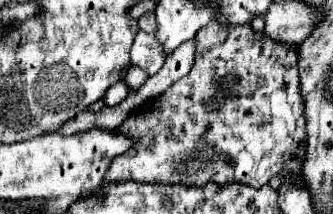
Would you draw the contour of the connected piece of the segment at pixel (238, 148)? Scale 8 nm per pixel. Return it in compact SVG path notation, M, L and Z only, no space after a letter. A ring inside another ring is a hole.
M211 19L211 23L207 27L203 27L197 33L197 53L195 53L195 63L191 67L191 71L181 77L177 83L173 83L163 95L159 95L157 99L151 99L147 103L143 103L141 107L137 107L137 111L133 111L123 123L121 123L121 131L125 135L131 135L133 139L137 139L137 145L127 151L125 155L113 159L113 165L109 167L105 181L143 181L143 183L183 183L183 185L205 185L209 181L215 183L245 183L253 189L263 187L265 183L269 183L269 179L281 171L285 171L285 167L297 167L297 171L301 169L301 163L305 159L305 139L307 139L307 131L305 131L305 109L303 109L303 95L301 95L301 83L299 83L299 69L297 69L297 51L287 49L281 43L273 43L273 39L265 39L265 35L261 35L261 31L255 31L249 23L245 23L245 27L231 27L231 25L221 25L219 21ZM215 77L227 77L227 101L219 107L219 111L215 113L207 113L205 103L213 97L215 87L213 87L213 79Z

